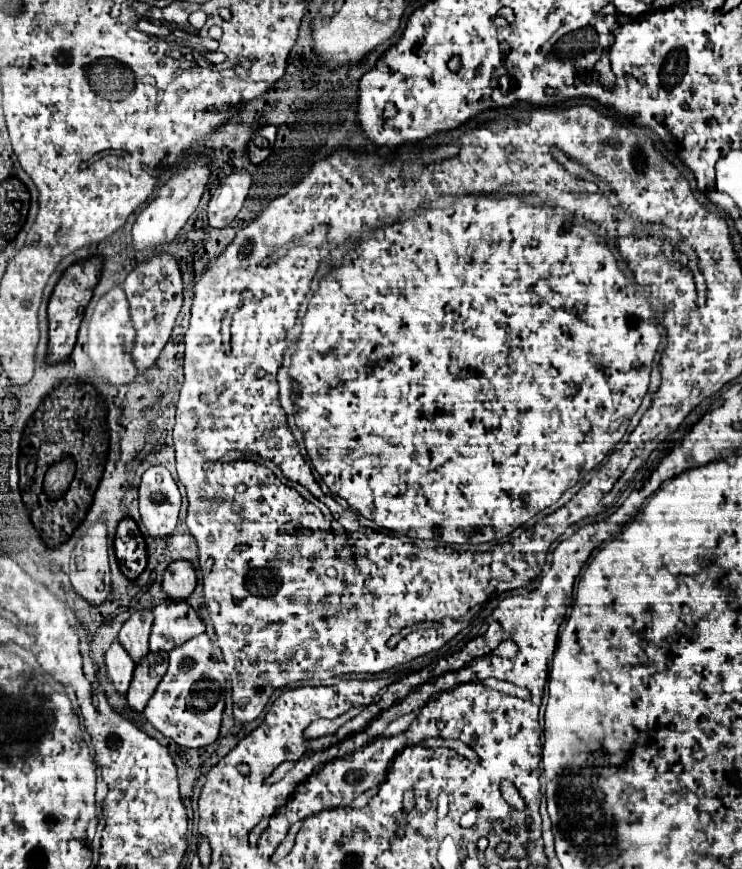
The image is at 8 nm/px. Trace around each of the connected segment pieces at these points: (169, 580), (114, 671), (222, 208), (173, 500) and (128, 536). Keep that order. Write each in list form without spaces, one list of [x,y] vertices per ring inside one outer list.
[[[175,560],[167,566],[163,576],[163,590],[169,598],[185,600],[195,590],[195,584],[197,584],[197,576],[191,562]]]
[[[115,640],[115,642],[111,644],[111,648],[107,650],[105,662],[107,662],[107,676],[109,676],[109,680],[115,684],[117,692],[119,692],[119,694],[127,694],[129,684],[131,684],[131,678],[133,678],[135,664],[131,662],[129,654],[125,652],[125,648],[119,646],[117,640]]]
[[[233,172],[225,180],[221,180],[207,206],[207,218],[211,228],[225,228],[235,220],[247,198],[251,182],[253,180],[249,172]]]
[[[151,466],[139,484],[139,510],[147,532],[153,538],[169,536],[179,518],[181,492],[171,472],[163,466]]]
[[[123,518],[115,536],[115,554],[119,568],[127,578],[137,578],[147,566],[145,538],[133,518]]]

